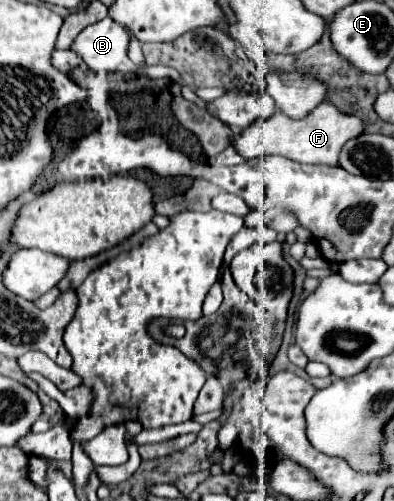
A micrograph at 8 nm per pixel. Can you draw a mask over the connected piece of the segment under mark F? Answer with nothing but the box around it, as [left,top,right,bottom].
[231,103,363,165]

